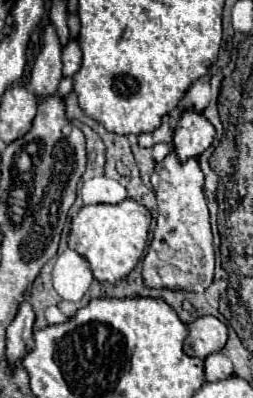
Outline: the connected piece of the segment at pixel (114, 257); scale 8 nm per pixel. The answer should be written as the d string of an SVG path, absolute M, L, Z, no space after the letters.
M126 198L120 204L94 204L84 206L80 214L72 220L72 238L68 246L84 256L92 268L92 274L98 282L118 282L128 276L138 260L144 256L148 244L152 216L150 212L132 198Z

